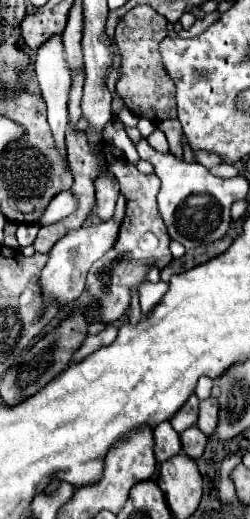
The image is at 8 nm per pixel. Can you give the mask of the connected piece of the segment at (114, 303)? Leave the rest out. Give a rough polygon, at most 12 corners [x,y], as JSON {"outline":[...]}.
{"outline":[[130,162],[108,166],[126,196],[116,244],[86,292],[102,326],[130,308],[150,266],[170,264],[156,206],[160,180]]}

